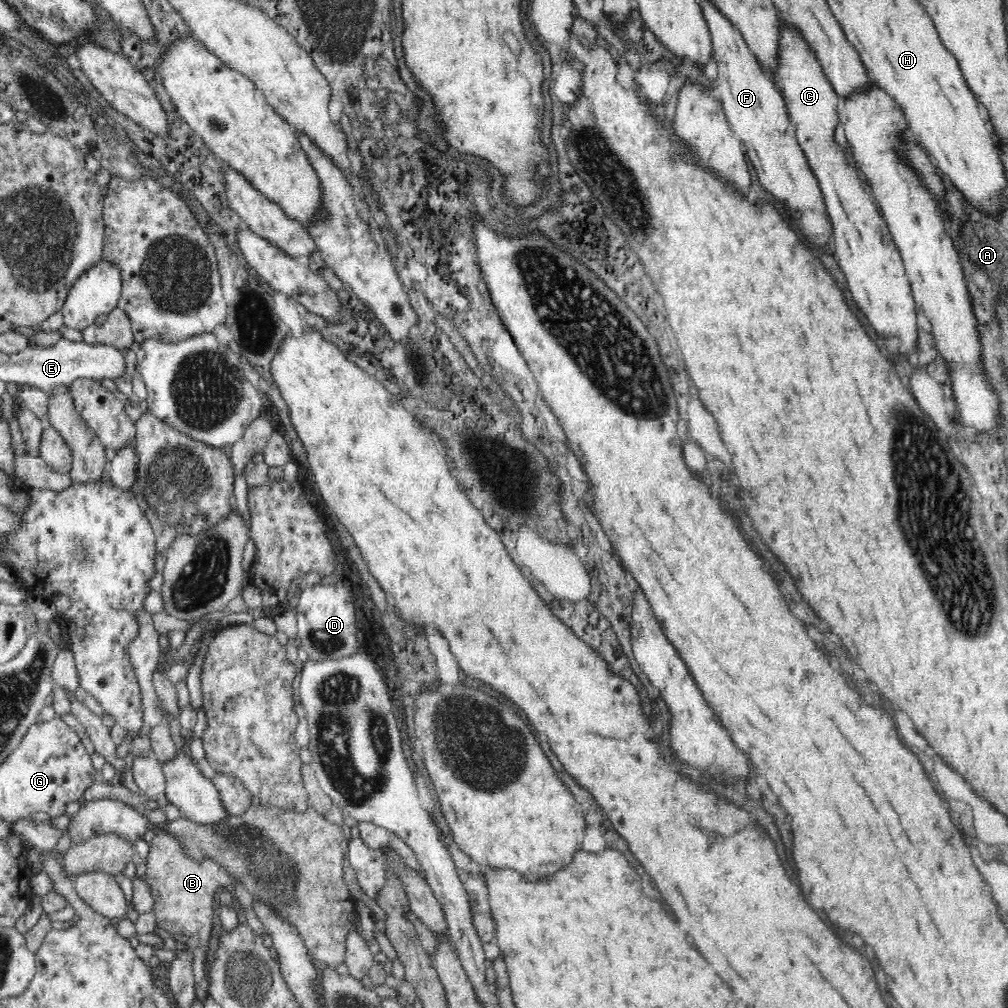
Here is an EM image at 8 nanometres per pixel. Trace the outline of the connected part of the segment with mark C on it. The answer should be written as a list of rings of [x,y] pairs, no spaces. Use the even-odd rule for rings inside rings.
[[[785,22],[781,26],[780,63],[777,64],[776,79],[772,81],[782,99],[785,100],[785,107],[790,120],[797,125],[795,135],[805,151],[815,179],[819,182],[827,215],[830,217],[833,226],[833,256],[842,272],[846,274],[848,288],[856,306],[868,318],[868,322],[872,324],[872,328],[878,334],[882,334],[884,338],[890,336],[890,334],[898,334],[902,338],[900,352],[910,354],[912,350],[916,350],[916,336],[918,336],[916,334],[918,320],[916,312],[918,306],[916,306],[913,297],[909,278],[905,273],[901,254],[893,241],[886,221],[880,213],[880,206],[875,202],[870,191],[866,190],[866,187],[862,187],[862,184],[864,184],[862,174],[857,167],[848,163],[846,151],[844,151],[842,144],[838,143],[837,137],[840,127],[839,95],[835,94],[834,87],[830,86],[830,81],[826,79],[826,75],[822,74],[822,67],[819,66],[818,59],[814,58],[814,51],[810,51],[810,47],[803,42],[802,35],[798,35],[798,31]]]

